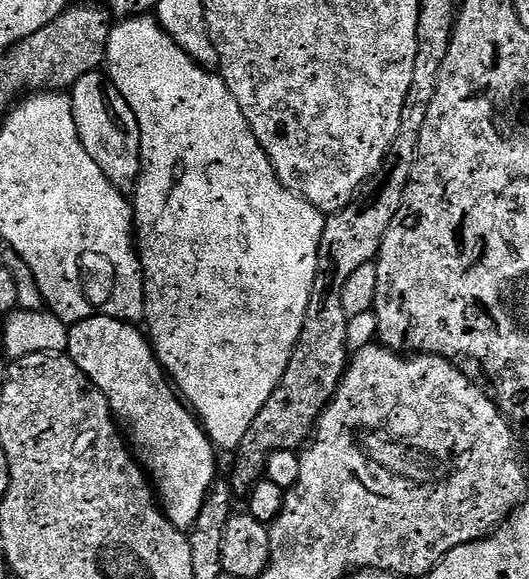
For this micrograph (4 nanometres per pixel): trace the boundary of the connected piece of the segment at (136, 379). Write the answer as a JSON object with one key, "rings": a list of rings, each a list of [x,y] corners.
{"rings":[[[93,316],[81,320],[78,324],[69,325],[70,337],[66,352],[70,360],[76,362],[76,366],[80,366],[86,377],[101,390],[104,398],[108,398],[111,412],[128,436],[130,431],[129,439],[137,449],[137,459],[148,473],[166,517],[177,528],[189,530],[200,518],[204,502],[216,483],[214,477],[216,449],[193,411],[183,403],[179,393],[172,387],[171,381],[154,354],[153,343],[144,335],[143,329],[139,328],[133,323],[117,320],[111,316]]]}

